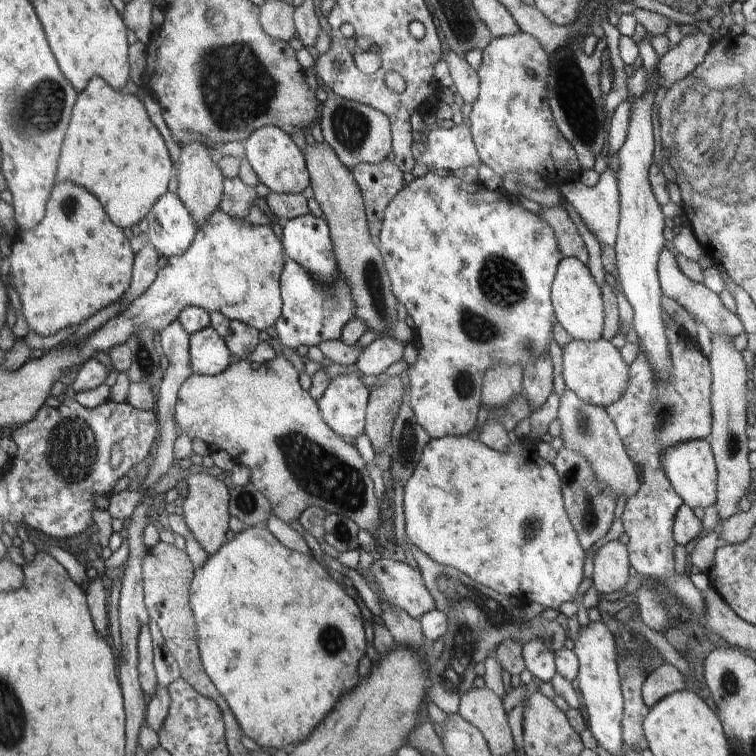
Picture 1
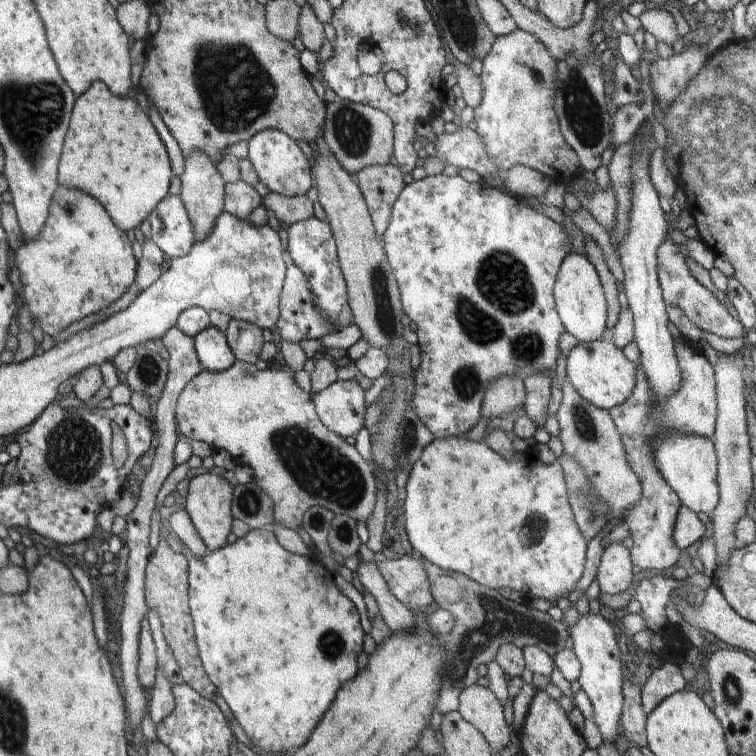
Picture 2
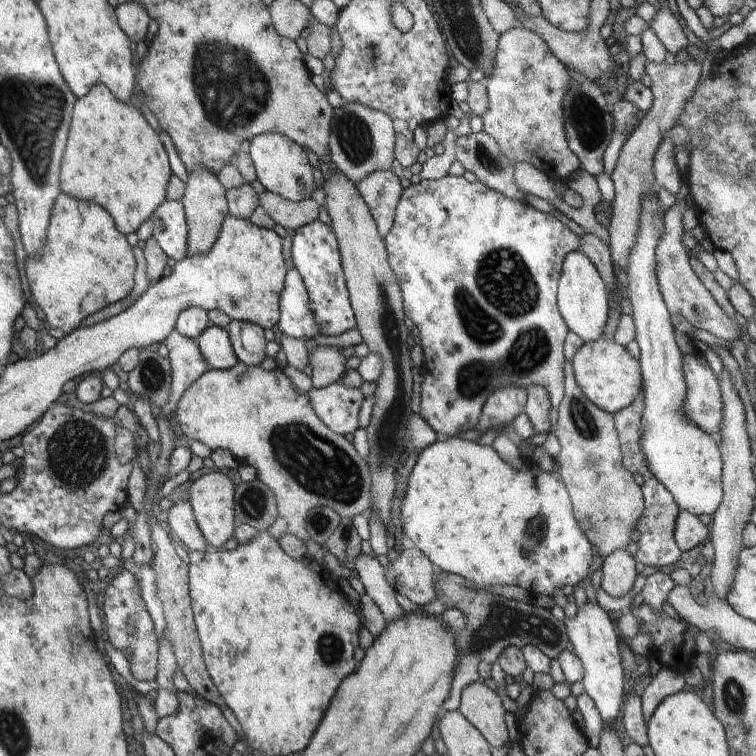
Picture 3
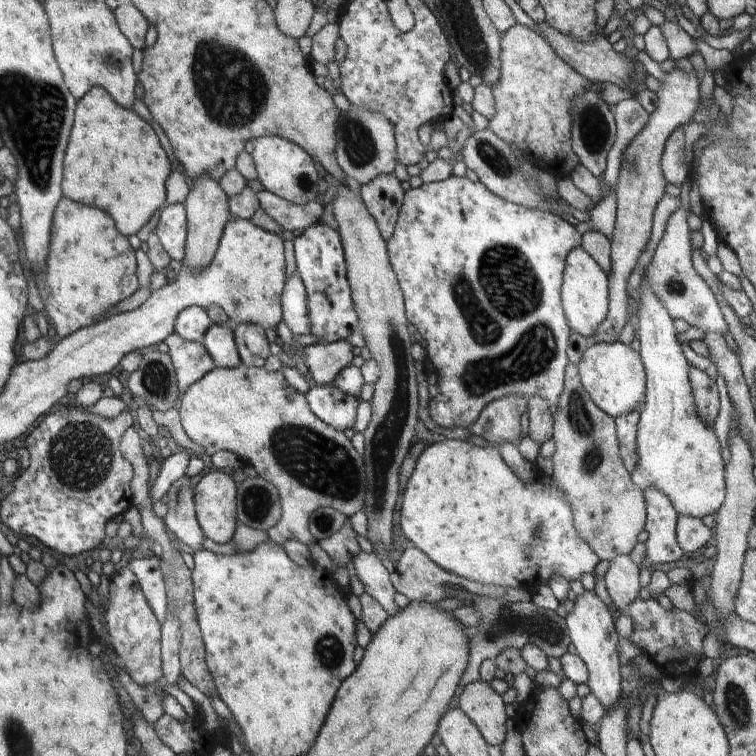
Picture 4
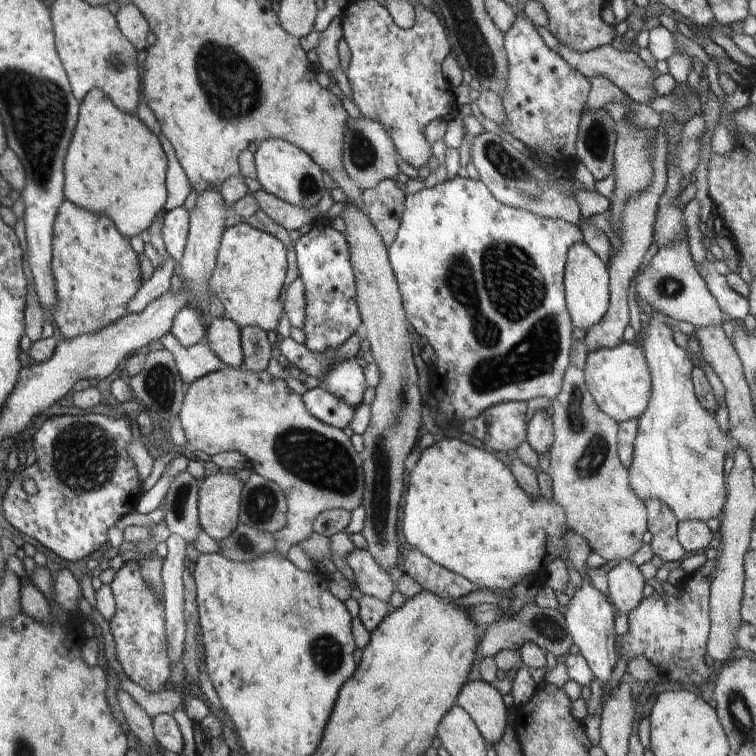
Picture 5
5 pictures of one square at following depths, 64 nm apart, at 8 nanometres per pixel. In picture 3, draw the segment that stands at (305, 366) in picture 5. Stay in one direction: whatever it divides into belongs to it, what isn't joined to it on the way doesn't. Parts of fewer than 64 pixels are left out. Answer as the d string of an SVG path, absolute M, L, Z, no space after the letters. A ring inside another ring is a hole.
M318 345L308 353L308 361L312 368L312 384L316 388L324 388L338 383L345 373L349 350L337 349L332 345Z

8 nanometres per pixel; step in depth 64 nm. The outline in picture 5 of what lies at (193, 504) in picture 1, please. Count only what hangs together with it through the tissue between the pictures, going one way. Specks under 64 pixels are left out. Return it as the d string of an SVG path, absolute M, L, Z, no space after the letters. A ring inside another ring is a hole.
M217 472L204 477L198 490L198 514L202 531L216 542L231 538L239 526L243 483L234 474Z

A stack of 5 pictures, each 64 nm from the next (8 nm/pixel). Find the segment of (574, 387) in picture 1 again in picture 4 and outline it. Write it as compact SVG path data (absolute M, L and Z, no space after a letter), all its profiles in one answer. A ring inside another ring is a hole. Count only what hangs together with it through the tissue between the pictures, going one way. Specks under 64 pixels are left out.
M592 343L577 366L581 383L594 401L613 419L641 410L647 391L647 376L639 351L624 343Z

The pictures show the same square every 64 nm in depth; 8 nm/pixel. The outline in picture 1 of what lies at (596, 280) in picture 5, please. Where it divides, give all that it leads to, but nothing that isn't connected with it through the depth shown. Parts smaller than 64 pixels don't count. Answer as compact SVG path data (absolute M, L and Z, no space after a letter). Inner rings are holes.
M564 257L557 266L551 284L551 303L558 324L572 336L574 341L597 341L603 338L605 312L601 288L587 264L576 257Z

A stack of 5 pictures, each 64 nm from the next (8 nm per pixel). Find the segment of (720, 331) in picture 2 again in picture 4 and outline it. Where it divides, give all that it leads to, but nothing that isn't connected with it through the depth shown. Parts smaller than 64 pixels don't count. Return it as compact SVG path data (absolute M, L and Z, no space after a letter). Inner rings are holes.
M686 193L683 194L683 197L681 207L669 216L664 236L658 243L652 262L646 268L645 282L657 295L673 319L682 318L691 327L699 328L704 333L714 331L719 332L724 337L729 331L725 316L722 314L714 293L706 281L696 272L691 261L691 230L686 222L687 214L690 212L690 204Z

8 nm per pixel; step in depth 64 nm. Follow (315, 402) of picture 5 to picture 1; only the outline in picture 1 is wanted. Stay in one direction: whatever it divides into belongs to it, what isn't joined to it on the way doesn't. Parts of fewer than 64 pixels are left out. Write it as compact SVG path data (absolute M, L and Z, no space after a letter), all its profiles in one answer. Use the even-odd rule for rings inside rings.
M347 375L334 379L323 392L323 395L316 401L318 408L326 421L326 424L345 440L356 438L355 447L358 449L360 456L372 466L372 460L376 458L376 452L370 439L365 433L365 412L367 402L369 401L369 388L355 375Z

